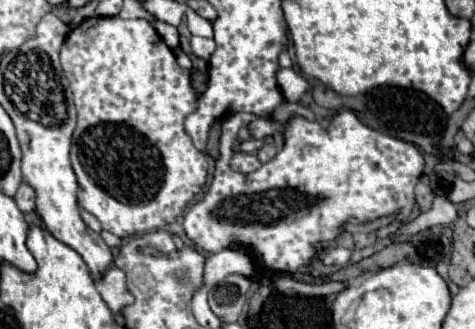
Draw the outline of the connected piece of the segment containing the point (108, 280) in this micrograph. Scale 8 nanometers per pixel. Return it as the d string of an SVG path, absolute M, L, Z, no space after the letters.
M111 267L103 279L95 281L95 287L113 313L121 313L123 307L133 303L133 295L127 289L125 273L117 267Z

